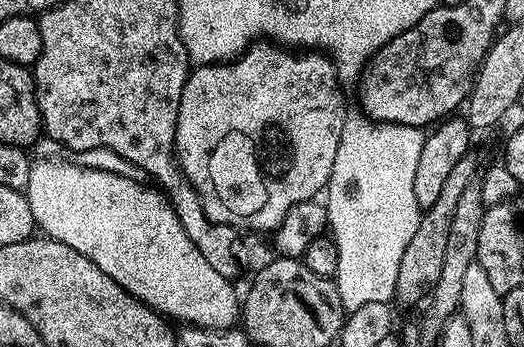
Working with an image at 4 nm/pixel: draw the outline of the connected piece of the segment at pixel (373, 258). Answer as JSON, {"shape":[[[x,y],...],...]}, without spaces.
{"shape":[[[364,116],[356,117],[345,119],[339,136],[339,152],[323,198],[329,217],[327,230],[339,254],[335,275],[337,291],[346,311],[363,308],[363,304],[389,302],[394,297],[399,262],[403,260],[403,252],[407,252],[407,244],[411,244],[411,236],[415,236],[415,228],[419,228],[423,213],[415,200],[415,168],[423,152],[426,131],[420,126],[373,122]]]}

